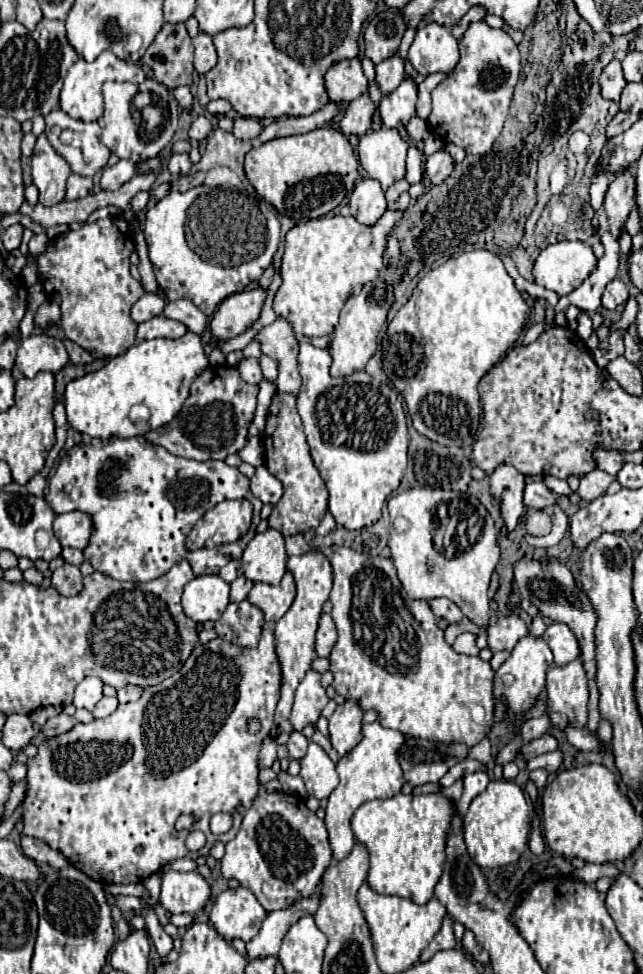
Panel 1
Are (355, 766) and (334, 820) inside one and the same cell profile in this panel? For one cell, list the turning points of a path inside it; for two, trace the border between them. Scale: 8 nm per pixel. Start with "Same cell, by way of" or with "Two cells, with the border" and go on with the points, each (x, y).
Same cell, by way of (342, 784)

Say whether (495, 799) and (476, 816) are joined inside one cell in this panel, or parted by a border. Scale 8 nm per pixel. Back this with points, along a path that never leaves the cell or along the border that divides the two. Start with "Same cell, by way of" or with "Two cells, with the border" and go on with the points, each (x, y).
Same cell, by way of (484, 807)

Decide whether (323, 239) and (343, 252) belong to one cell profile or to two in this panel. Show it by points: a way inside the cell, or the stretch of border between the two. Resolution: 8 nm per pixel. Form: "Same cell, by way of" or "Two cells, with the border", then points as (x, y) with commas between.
Same cell, by way of (333, 243)

